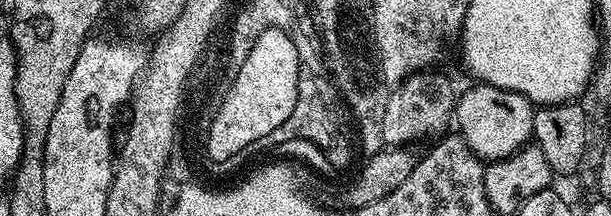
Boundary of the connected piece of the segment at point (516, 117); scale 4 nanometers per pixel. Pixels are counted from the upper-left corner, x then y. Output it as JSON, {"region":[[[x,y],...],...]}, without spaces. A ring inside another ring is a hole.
{"region":[[[474,84],[457,99],[454,109],[456,126],[464,141],[485,162],[501,160],[516,153],[530,141],[535,107],[531,100],[516,91],[506,91],[488,84]]]}

